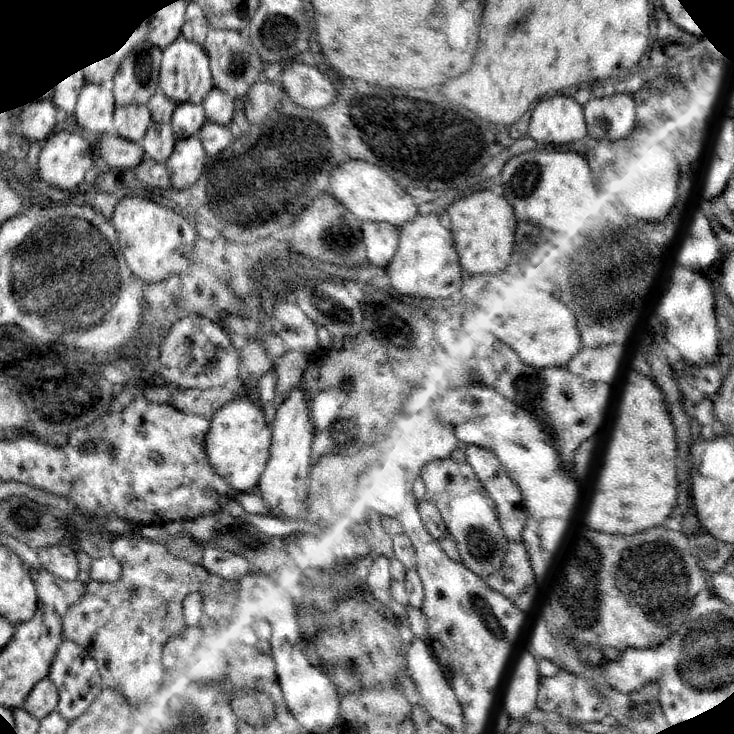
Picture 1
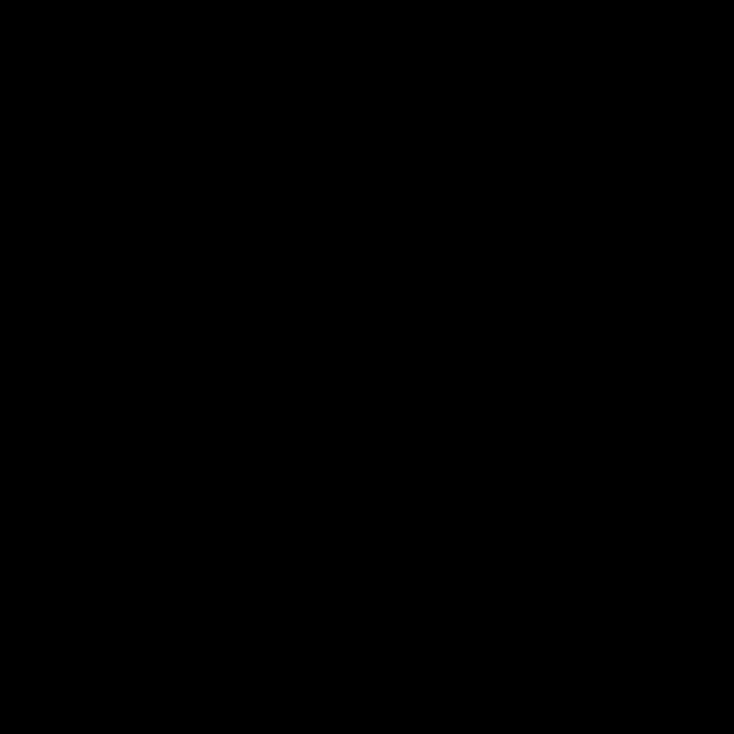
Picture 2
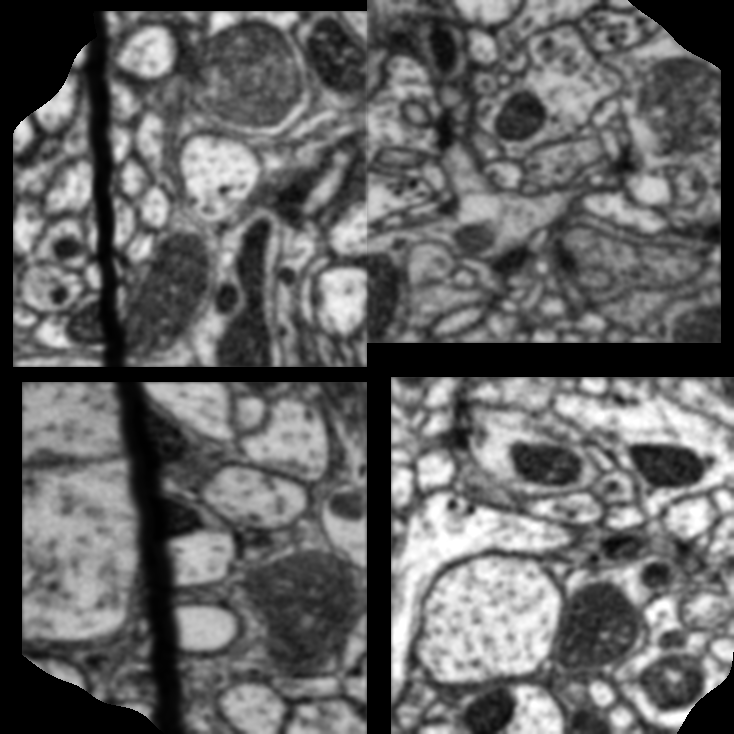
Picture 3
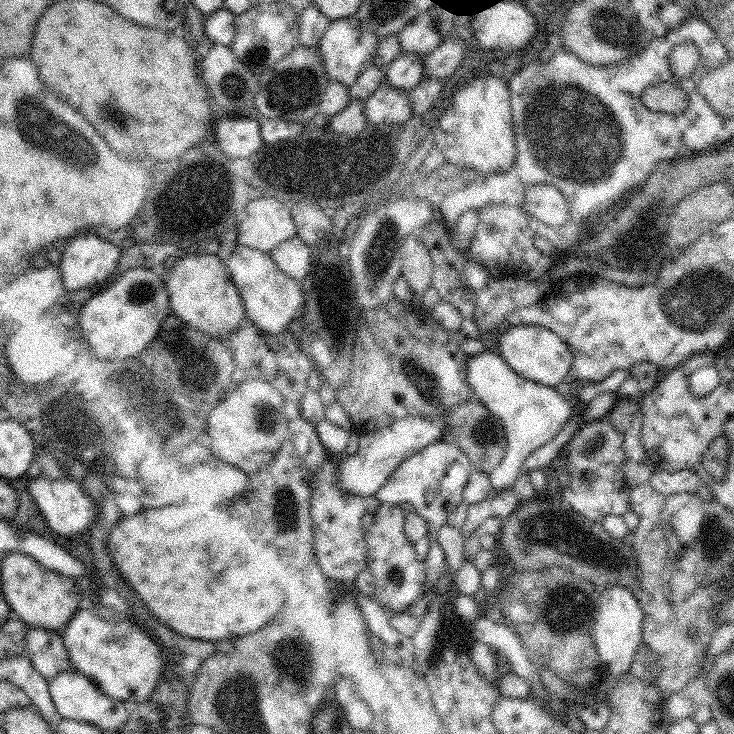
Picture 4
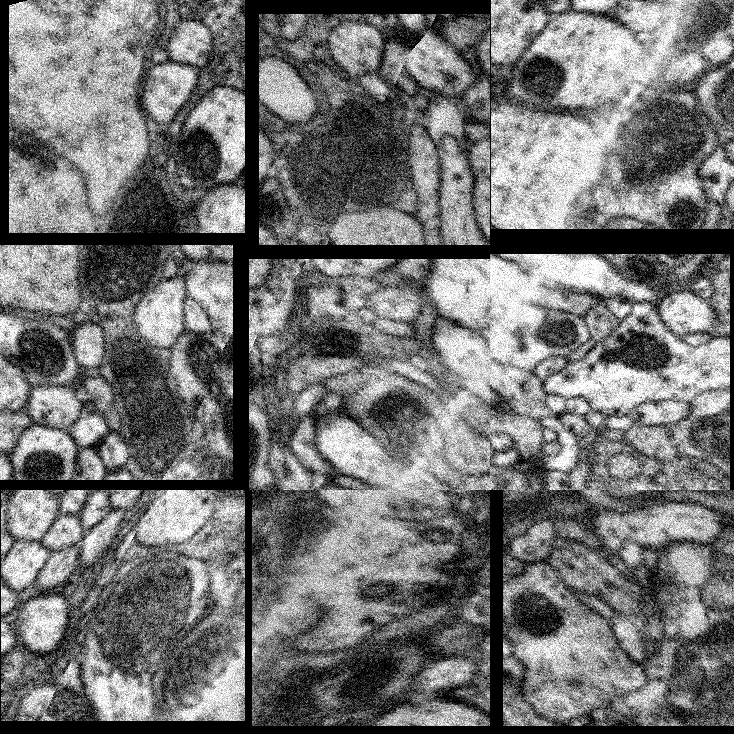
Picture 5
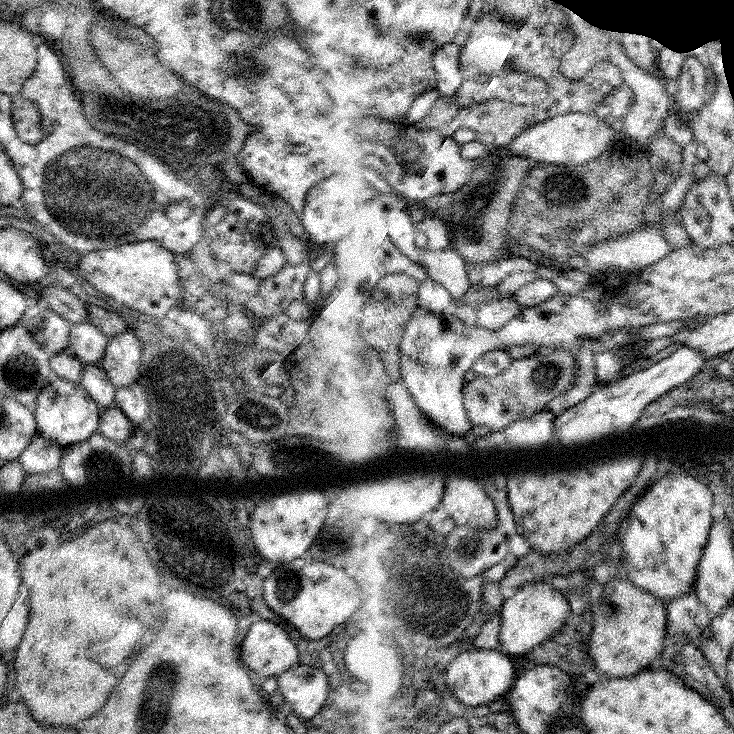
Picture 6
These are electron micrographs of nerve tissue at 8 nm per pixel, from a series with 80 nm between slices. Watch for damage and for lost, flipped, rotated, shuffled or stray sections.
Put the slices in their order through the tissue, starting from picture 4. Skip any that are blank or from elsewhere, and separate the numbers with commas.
4, 6, 1, 5, 3

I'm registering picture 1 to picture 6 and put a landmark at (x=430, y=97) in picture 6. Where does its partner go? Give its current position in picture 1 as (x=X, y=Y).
(x=192, y=610)

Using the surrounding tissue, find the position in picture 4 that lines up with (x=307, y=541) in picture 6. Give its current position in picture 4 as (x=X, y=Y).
(x=185, y=314)

